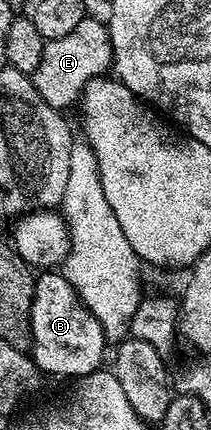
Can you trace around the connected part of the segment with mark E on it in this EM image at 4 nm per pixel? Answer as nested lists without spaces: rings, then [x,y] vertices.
[[[87,18],[72,30],[64,38],[47,40],[44,46],[44,54],[40,58],[40,66],[32,73],[34,89],[40,94],[48,106],[59,110],[67,110],[79,103],[82,99],[82,91],[88,86],[88,82],[96,76],[107,75],[114,63],[112,54],[112,42],[110,30],[105,23],[102,24],[93,18]]]

